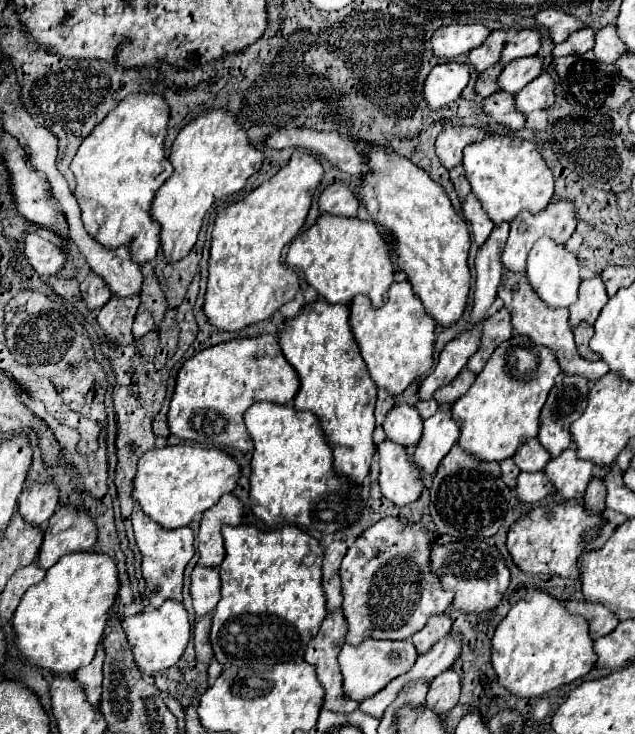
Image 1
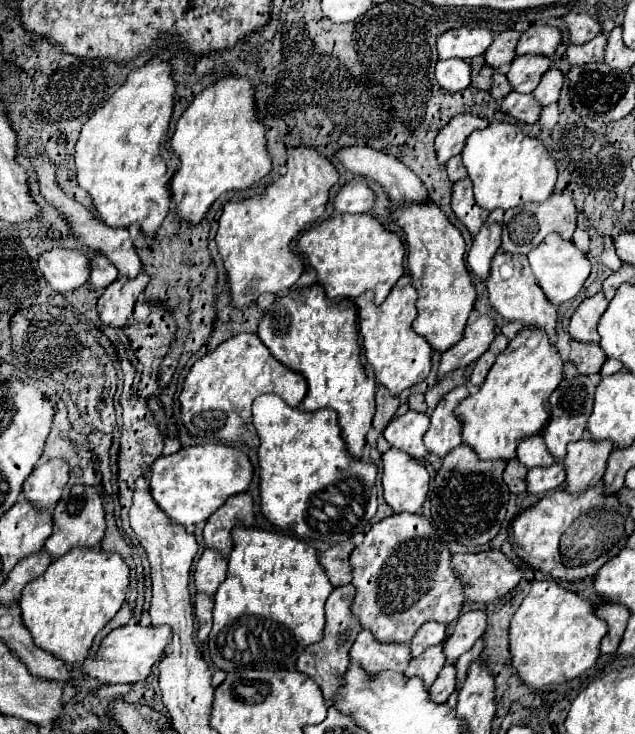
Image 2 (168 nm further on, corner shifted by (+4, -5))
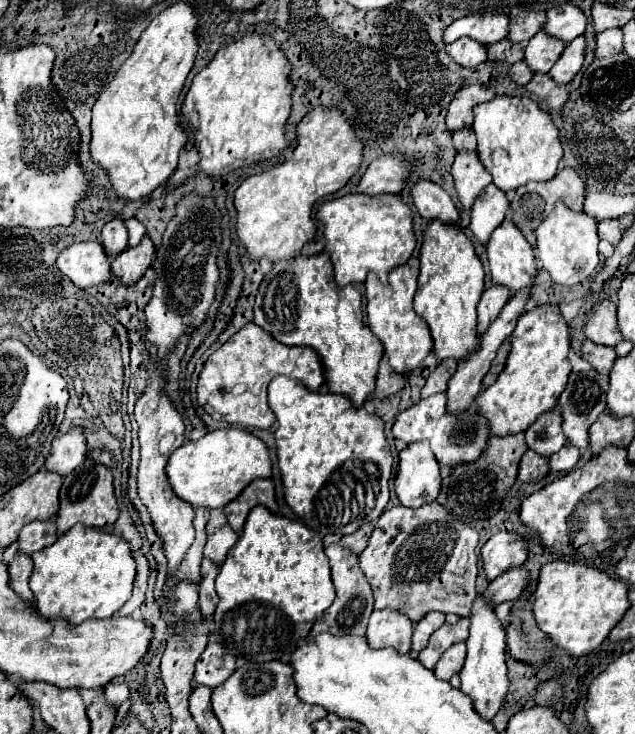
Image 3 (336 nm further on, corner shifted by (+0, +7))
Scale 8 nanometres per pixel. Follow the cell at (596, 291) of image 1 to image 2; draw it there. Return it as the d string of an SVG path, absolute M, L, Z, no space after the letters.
M599 292L579 304L575 314L571 316L569 322L569 336L579 340L579 342L595 342L599 344L599 334L597 334L597 324L603 312L607 310L609 302L607 298Z

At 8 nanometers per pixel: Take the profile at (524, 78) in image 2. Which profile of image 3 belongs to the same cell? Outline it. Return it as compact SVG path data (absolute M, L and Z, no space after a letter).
M539 30L529 44L525 46L525 62L533 72L539 74L547 74L551 70L551 66L559 60L561 52L563 52L565 44L561 40L553 40L551 36L547 36L543 30Z

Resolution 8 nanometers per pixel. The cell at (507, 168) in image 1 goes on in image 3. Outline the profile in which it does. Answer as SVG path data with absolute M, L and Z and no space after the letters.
M495 96L487 104L473 108L475 122L473 132L477 136L477 154L485 170L493 176L493 184L503 190L517 190L529 180L545 182L557 174L563 146L559 142L559 130L551 116L539 108L529 96L503 98Z

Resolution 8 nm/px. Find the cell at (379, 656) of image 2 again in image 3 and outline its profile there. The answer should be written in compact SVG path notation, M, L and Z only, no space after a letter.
M373 610L367 626L367 642L371 648L395 648L399 654L411 652L413 624L395 610Z

